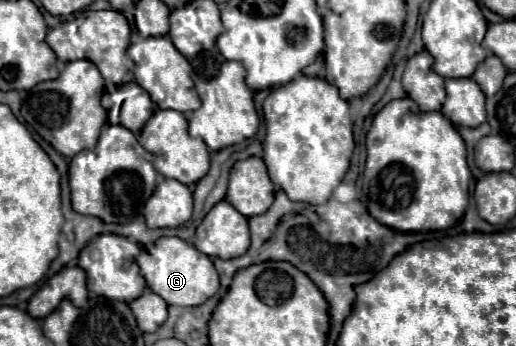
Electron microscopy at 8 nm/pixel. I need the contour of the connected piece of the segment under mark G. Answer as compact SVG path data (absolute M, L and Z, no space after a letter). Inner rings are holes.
M160 237L150 247L144 247L138 255L138 267L150 291L160 295L168 305L202 305L220 287L212 259L180 237Z

